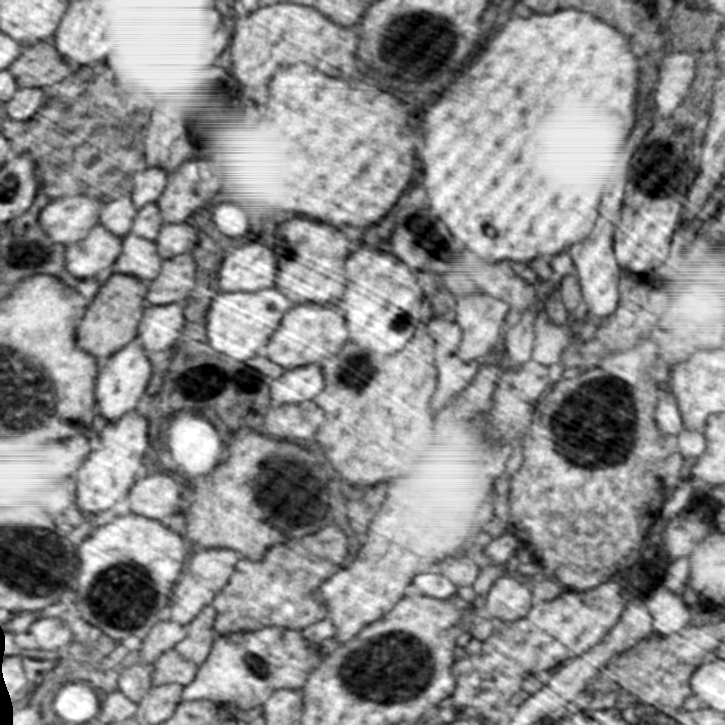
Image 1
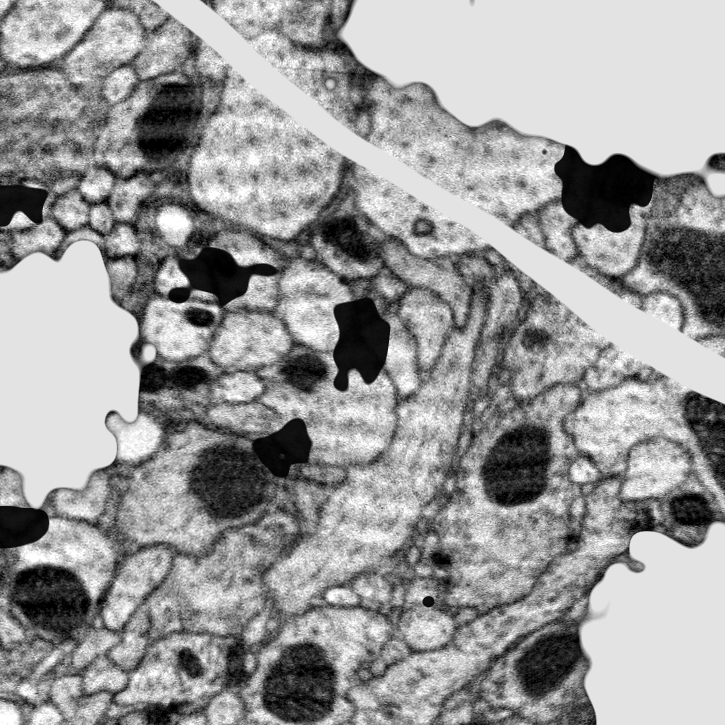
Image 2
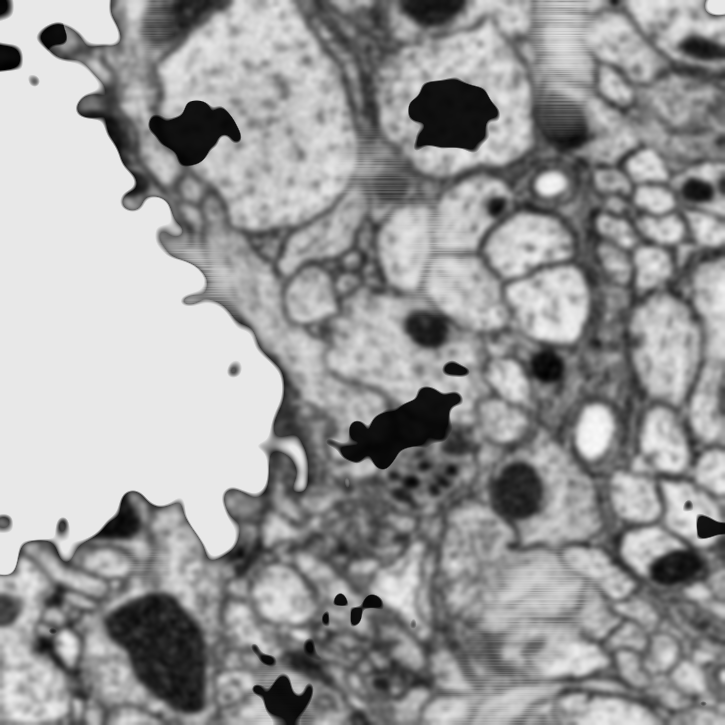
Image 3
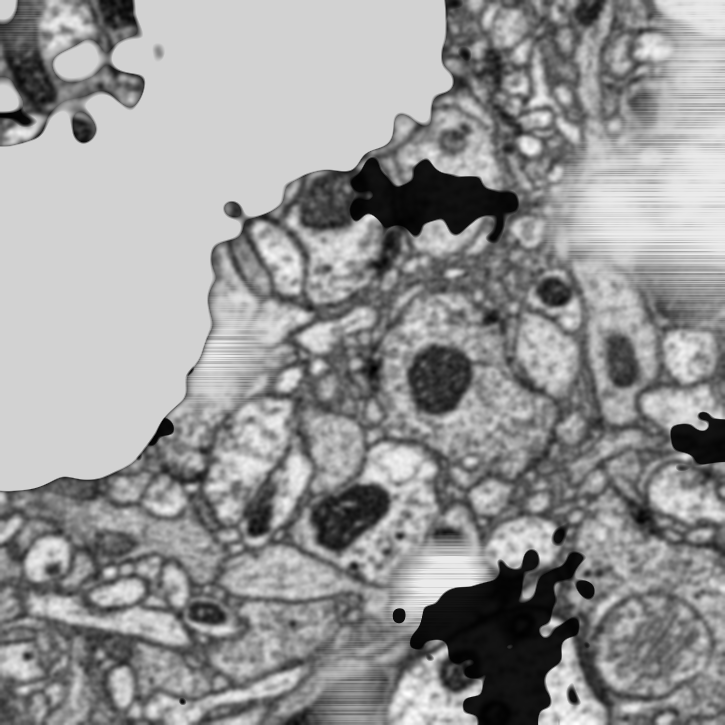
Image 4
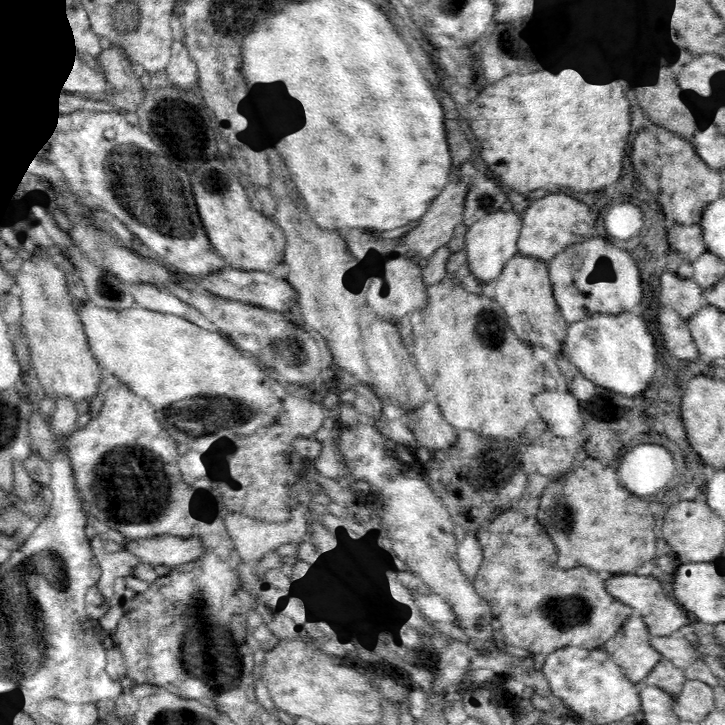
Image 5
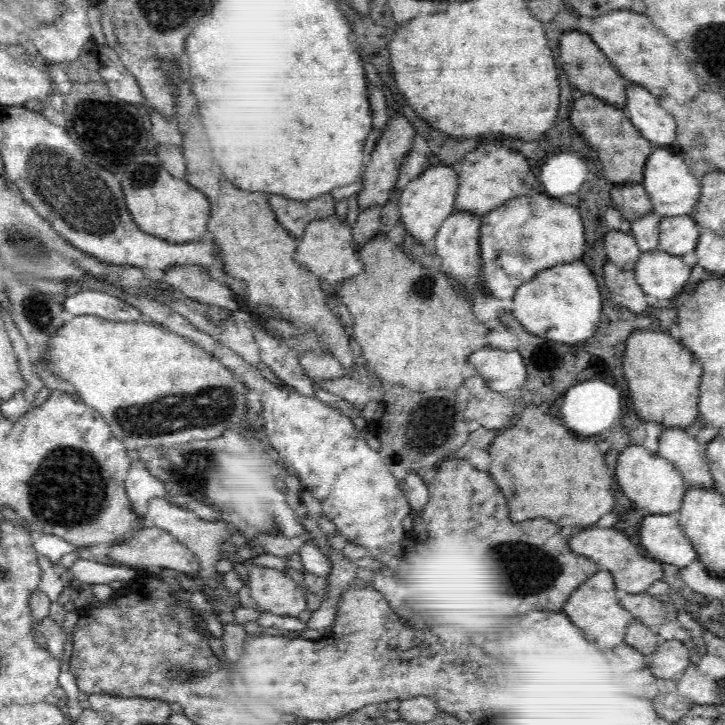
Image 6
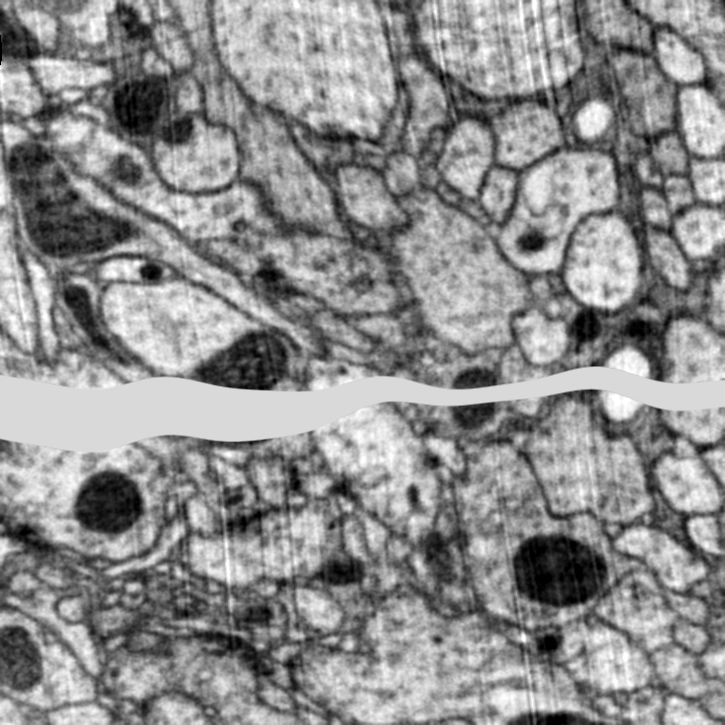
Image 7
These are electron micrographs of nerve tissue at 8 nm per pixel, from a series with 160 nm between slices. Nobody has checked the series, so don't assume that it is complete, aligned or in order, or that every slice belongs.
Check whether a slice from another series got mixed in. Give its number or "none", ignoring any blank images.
4

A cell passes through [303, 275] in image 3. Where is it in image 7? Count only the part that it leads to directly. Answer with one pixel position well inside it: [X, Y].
[368, 202]

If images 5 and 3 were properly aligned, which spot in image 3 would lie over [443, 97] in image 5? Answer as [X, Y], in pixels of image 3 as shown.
[351, 50]

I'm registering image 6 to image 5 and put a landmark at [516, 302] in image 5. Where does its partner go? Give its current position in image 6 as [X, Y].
[452, 281]

